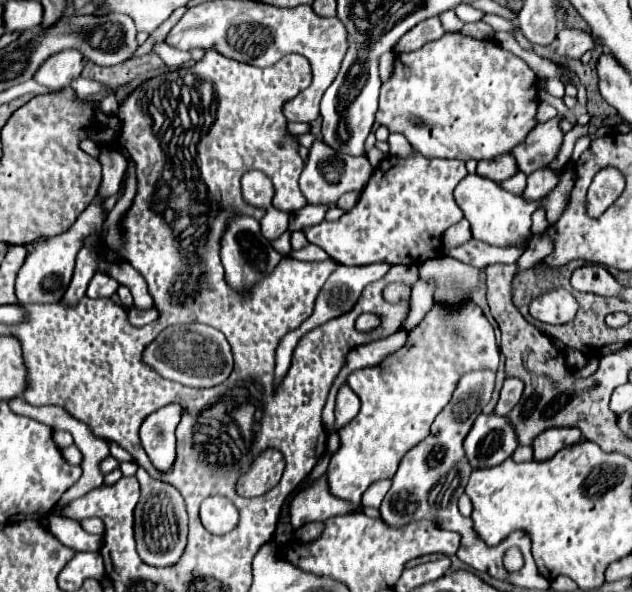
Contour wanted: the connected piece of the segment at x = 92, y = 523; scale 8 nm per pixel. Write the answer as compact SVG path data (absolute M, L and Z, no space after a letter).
M85 518L79 522L83 526L83 530L87 530L89 534L97 534L101 536L104 533L104 524L103 521L99 518Z

